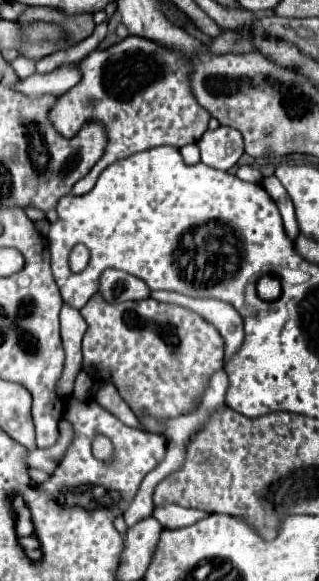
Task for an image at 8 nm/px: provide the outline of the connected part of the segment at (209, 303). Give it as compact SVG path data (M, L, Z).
M166 290L152 292L150 296L158 302L188 308L188 310L200 314L212 326L216 326L216 330L224 338L224 362L228 362L228 358L232 354L236 354L236 350L240 350L240 346L244 342L242 318L230 304L226 304L222 300L214 300L214 298L190 298L190 296L182 296L178 292L166 292Z

